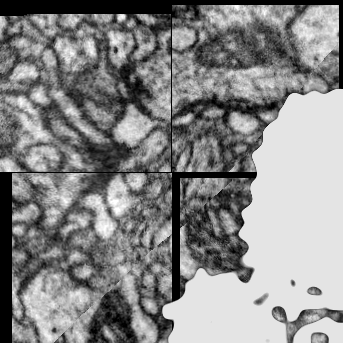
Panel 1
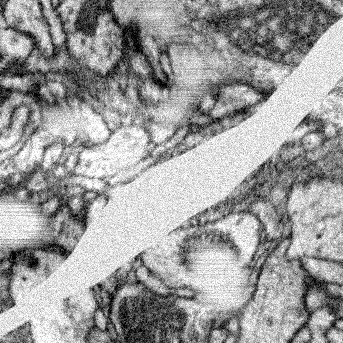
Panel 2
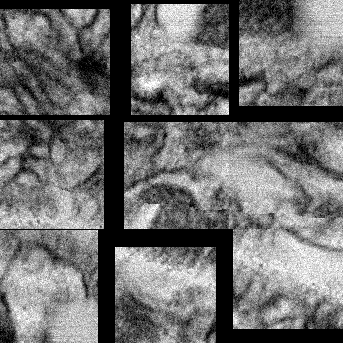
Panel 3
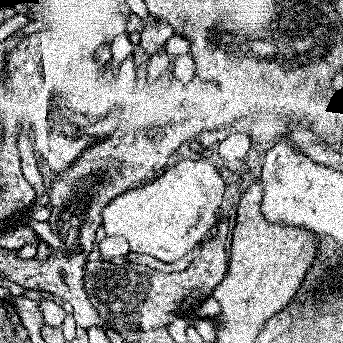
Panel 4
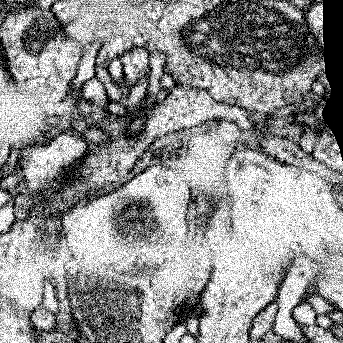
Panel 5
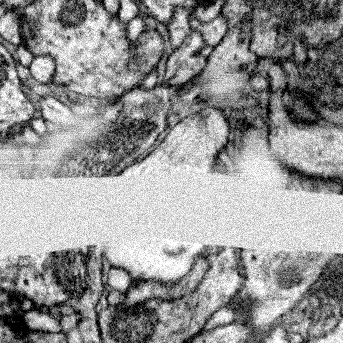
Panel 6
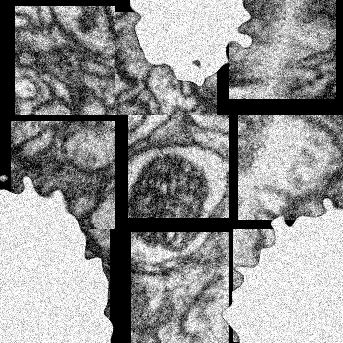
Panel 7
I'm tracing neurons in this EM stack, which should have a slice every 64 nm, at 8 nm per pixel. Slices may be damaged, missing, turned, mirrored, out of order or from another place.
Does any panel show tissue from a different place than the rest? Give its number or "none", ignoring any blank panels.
none

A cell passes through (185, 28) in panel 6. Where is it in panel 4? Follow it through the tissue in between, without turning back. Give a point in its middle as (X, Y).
(160, 61)

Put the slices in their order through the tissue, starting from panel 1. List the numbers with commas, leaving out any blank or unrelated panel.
1, 3, 7, 2, 5, 4, 6

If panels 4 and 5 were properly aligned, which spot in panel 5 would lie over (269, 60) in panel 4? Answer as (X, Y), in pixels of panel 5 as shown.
(254, 69)

